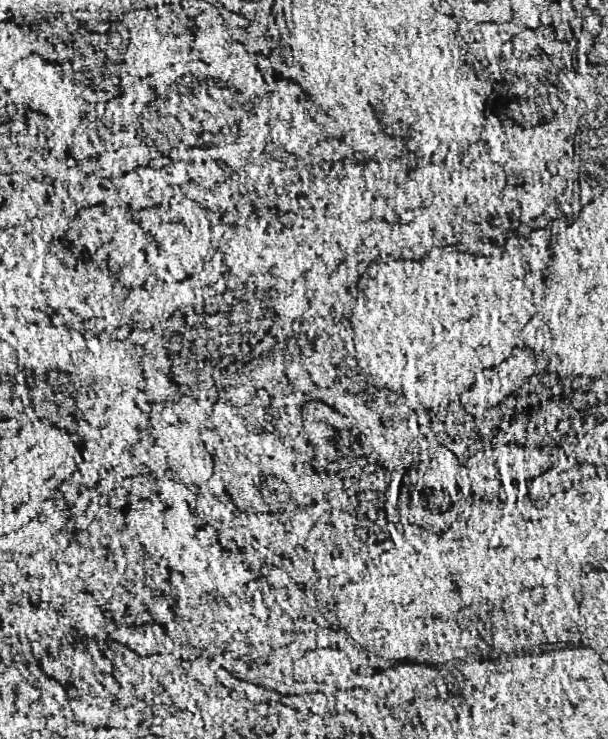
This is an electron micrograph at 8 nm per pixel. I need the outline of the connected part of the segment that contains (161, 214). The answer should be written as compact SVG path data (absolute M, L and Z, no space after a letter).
M88 180L88 188L86 188L86 202L108 202L112 206L118 208L126 208L130 218L138 220L138 224L142 224L148 234L150 234L150 246L148 246L148 260L156 270L166 272L168 278L172 280L182 280L182 278L190 278L200 274L200 270L204 270L210 262L210 258L216 254L216 242L212 236L212 226L210 226L210 214L204 206L200 206L198 202L194 202L192 198L180 194L174 194L172 198L156 204L156 206L148 206L148 208L130 208L114 190L102 190L98 186L96 180Z

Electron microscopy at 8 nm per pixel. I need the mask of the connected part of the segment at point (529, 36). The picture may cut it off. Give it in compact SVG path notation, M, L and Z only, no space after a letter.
M520 30L520 34L516 34L516 38L514 38L514 48L520 54L528 54L528 56L534 54L538 50L536 32L534 30Z

